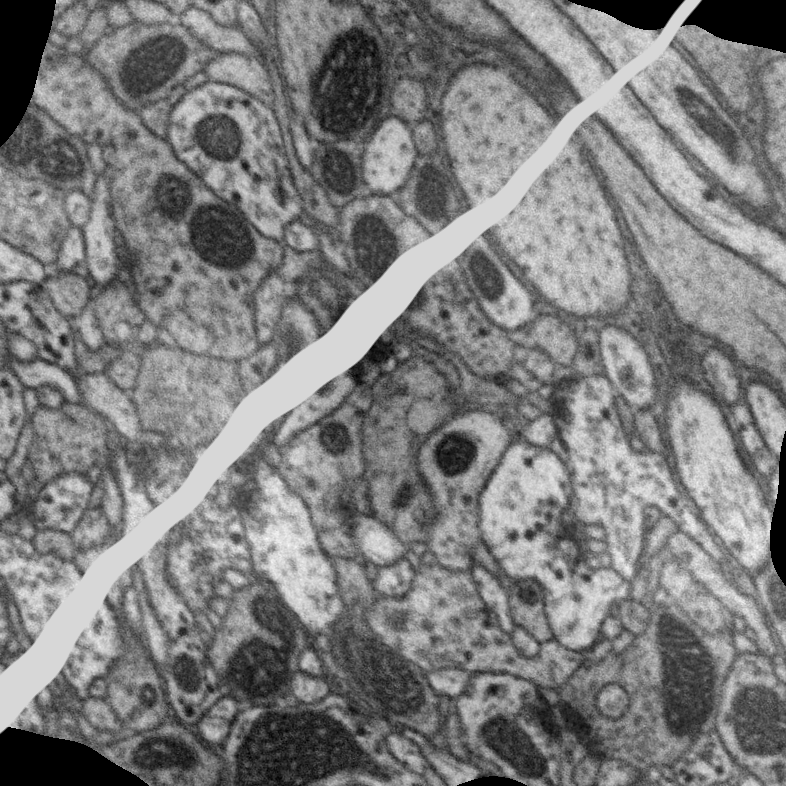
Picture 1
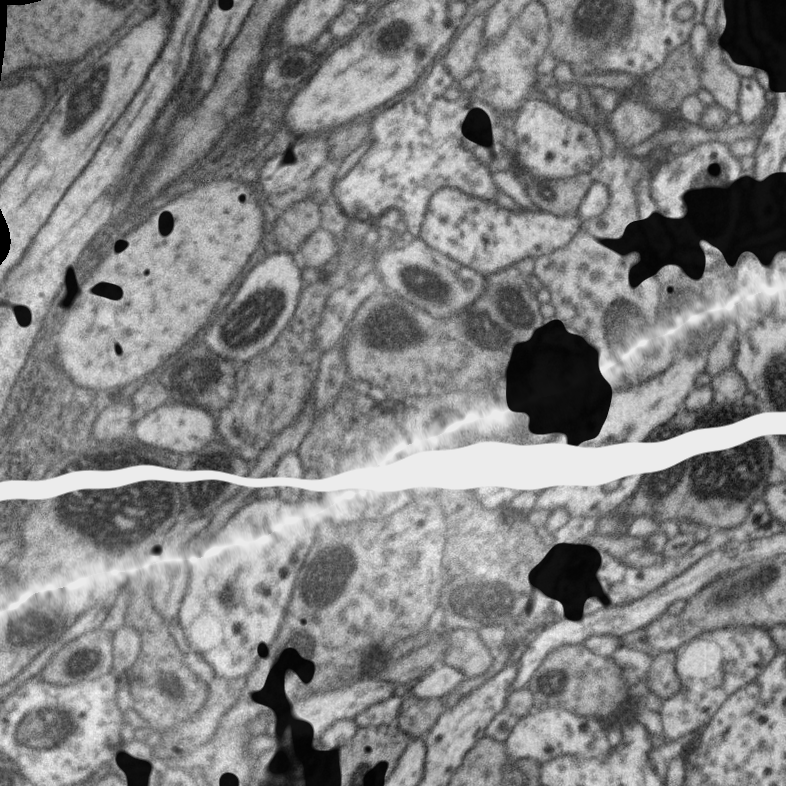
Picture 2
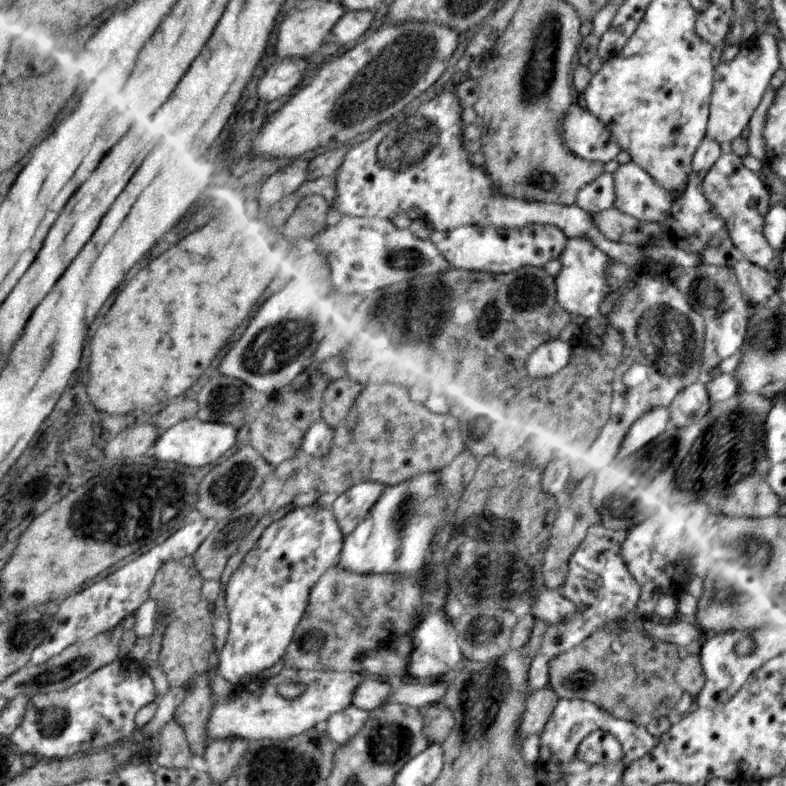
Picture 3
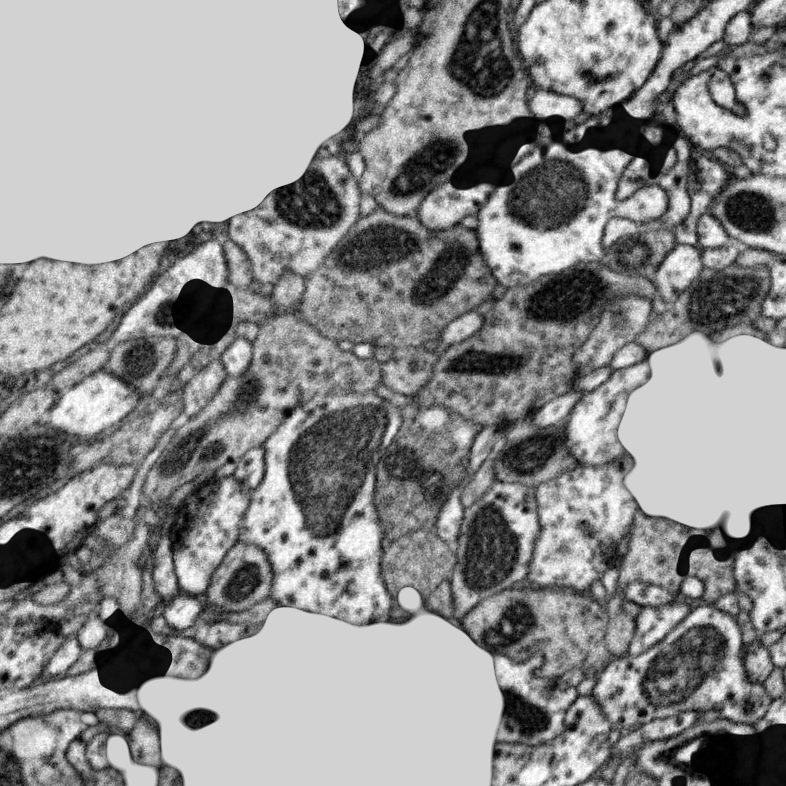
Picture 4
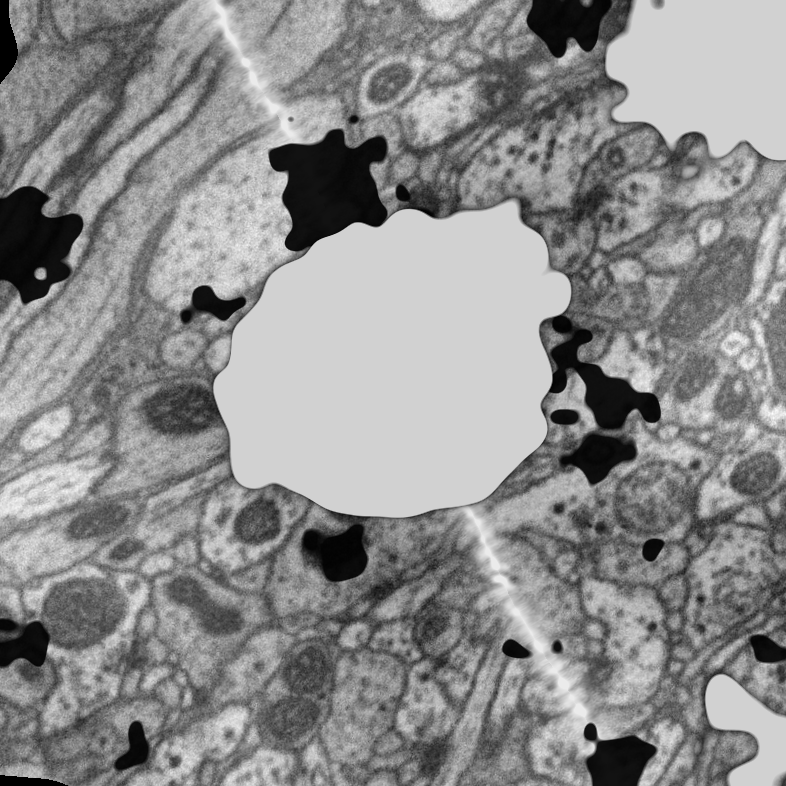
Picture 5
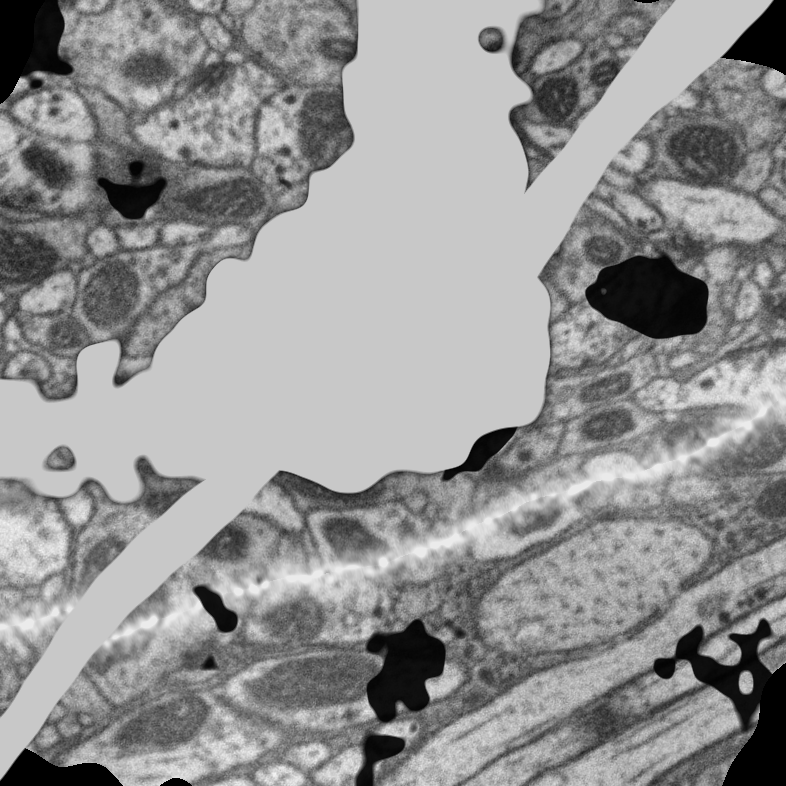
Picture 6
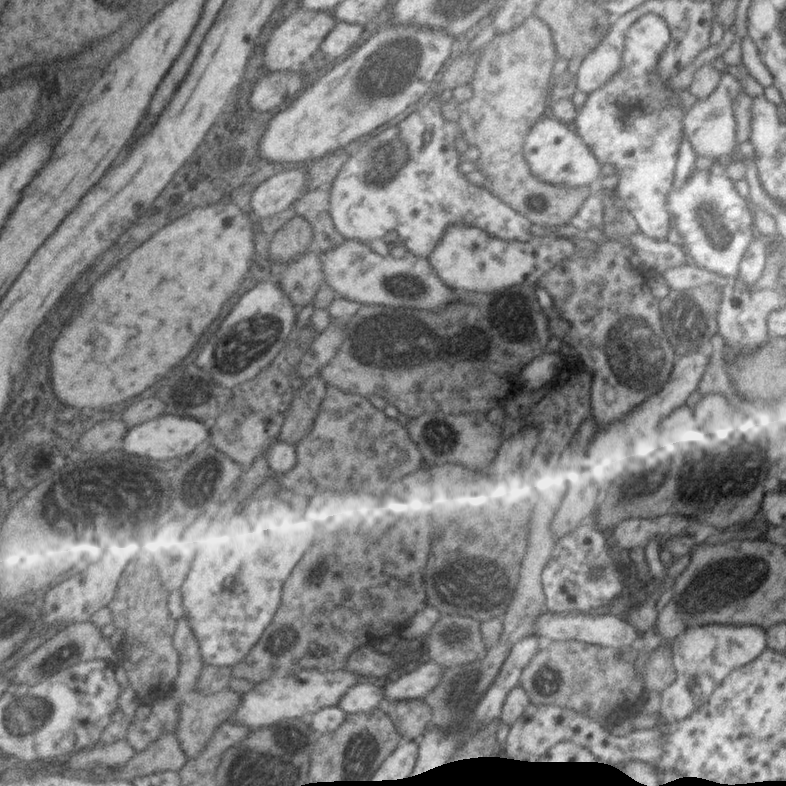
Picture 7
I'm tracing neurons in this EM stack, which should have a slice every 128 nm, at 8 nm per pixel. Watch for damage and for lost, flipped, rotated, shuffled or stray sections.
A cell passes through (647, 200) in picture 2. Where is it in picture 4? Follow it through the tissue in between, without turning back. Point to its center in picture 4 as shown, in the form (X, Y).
(599, 45)

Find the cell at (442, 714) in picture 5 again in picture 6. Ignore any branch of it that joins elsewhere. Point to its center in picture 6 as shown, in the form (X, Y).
(555, 56)

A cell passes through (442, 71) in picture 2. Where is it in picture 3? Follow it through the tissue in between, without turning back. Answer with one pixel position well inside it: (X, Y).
(422, 160)

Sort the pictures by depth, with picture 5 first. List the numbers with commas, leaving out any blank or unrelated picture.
5, 1, 2, 7, 3, 6, 4

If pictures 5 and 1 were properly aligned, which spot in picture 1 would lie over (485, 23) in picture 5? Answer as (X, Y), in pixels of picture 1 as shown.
(674, 492)

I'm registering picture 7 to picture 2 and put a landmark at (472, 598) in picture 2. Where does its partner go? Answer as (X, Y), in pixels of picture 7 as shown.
(469, 587)

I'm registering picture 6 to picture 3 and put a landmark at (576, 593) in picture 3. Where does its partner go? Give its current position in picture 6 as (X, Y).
(308, 133)

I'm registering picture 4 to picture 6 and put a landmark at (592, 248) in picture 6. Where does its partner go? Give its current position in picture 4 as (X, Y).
(251, 585)

